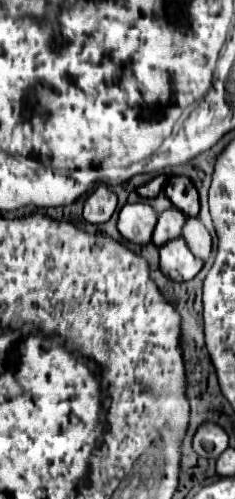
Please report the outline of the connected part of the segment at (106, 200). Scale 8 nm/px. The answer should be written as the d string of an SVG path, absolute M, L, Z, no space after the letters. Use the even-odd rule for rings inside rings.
M101 184L85 200L83 218L87 222L91 222L91 224L103 224L103 222L107 222L113 216L115 208L117 208L117 196L107 186Z

